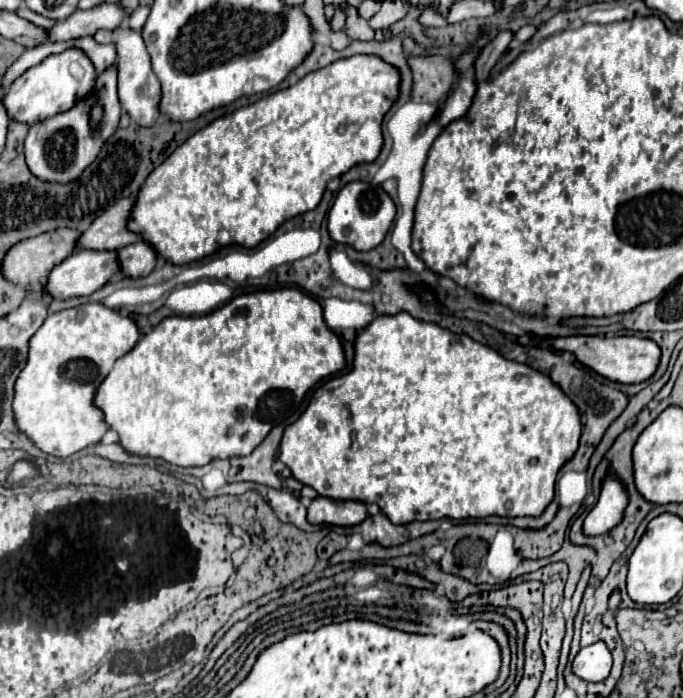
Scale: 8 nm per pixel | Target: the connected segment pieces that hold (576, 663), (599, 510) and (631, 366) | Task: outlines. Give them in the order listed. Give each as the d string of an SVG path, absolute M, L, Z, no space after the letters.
M603 642L585 646L573 660L573 674L585 682L603 682L611 670L611 654Z
M609 474L603 482L601 496L595 508L585 518L583 532L589 536L607 534L621 520L625 506L627 506L625 486L617 478L613 478L613 474Z
M561 336L561 338L543 338L539 340L543 348L555 348L559 352L571 352L575 358L593 368L597 374L605 376L607 380L621 382L621 384L633 384L633 382L643 382L653 376L661 350L653 340L639 338L639 336L615 336L615 338L605 338L605 336Z

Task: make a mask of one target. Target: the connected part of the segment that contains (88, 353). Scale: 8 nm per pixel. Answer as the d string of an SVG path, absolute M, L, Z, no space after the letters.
M89 302L77 308L51 314L43 322L41 330L37 330L37 334L33 336L27 366L25 370L21 370L17 378L15 400L13 400L17 428L23 434L27 434L37 448L59 458L67 458L91 444L97 444L109 430L103 410L95 406L97 390L113 370L115 360L119 360L129 350L133 350L139 338L141 338L141 332L137 328L137 322L131 316L121 316L117 310L107 308L101 302Z

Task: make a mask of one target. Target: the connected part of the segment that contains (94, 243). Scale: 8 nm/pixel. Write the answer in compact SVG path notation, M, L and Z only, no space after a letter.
M135 194L115 202L101 218L97 218L79 238L79 248L91 250L119 250L123 246L135 244L141 240L139 234L127 228L131 220L131 208L135 204Z

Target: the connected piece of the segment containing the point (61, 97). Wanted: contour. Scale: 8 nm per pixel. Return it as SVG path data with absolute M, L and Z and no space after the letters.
M69 48L61 54L47 56L39 66L33 66L23 76L19 76L11 84L11 90L3 98L3 104L9 112L9 118L33 124L37 120L45 120L73 108L77 100L91 94L91 90L95 88L95 80L97 72L91 60L81 50Z

